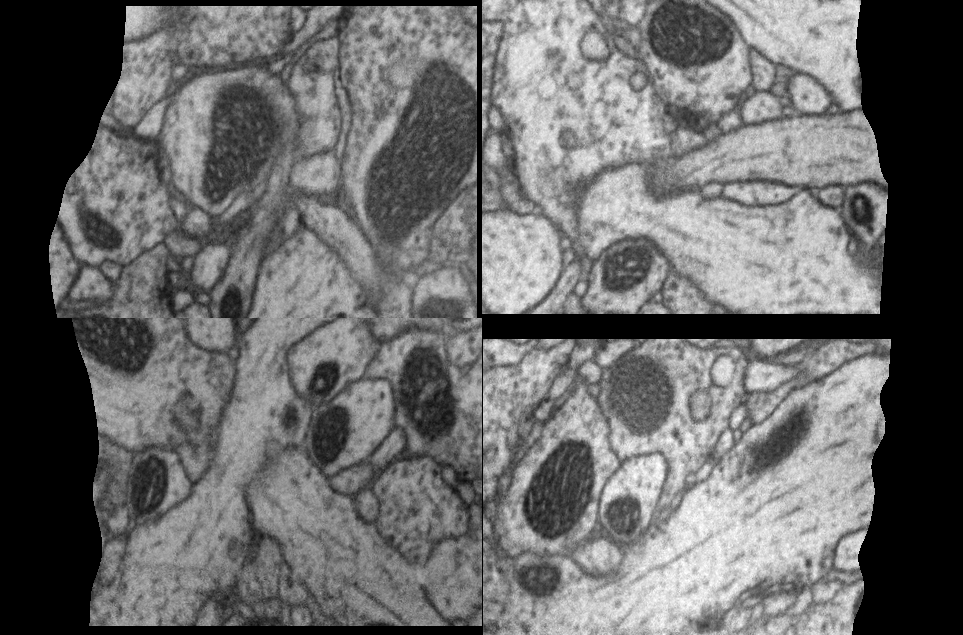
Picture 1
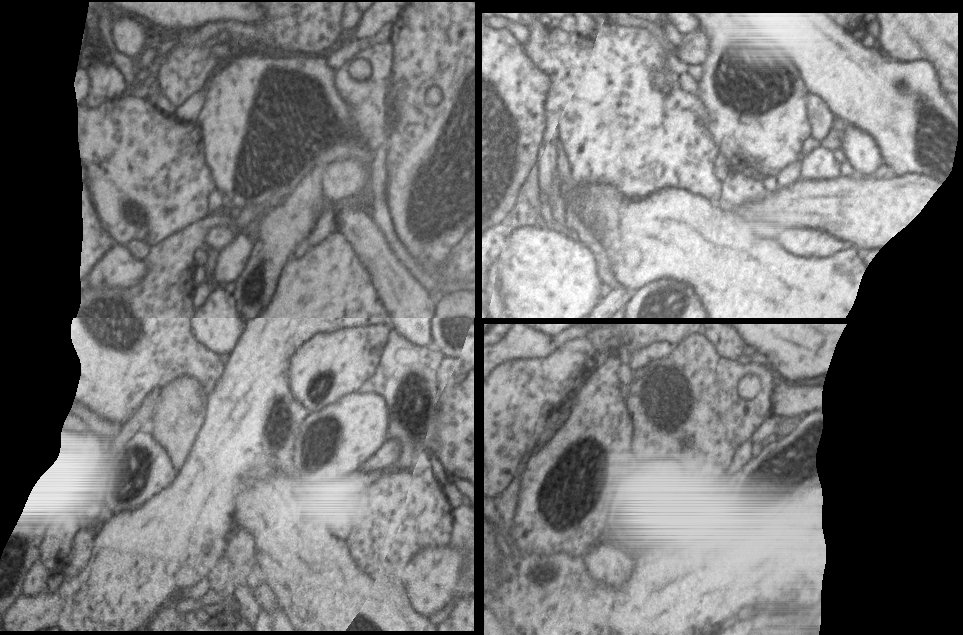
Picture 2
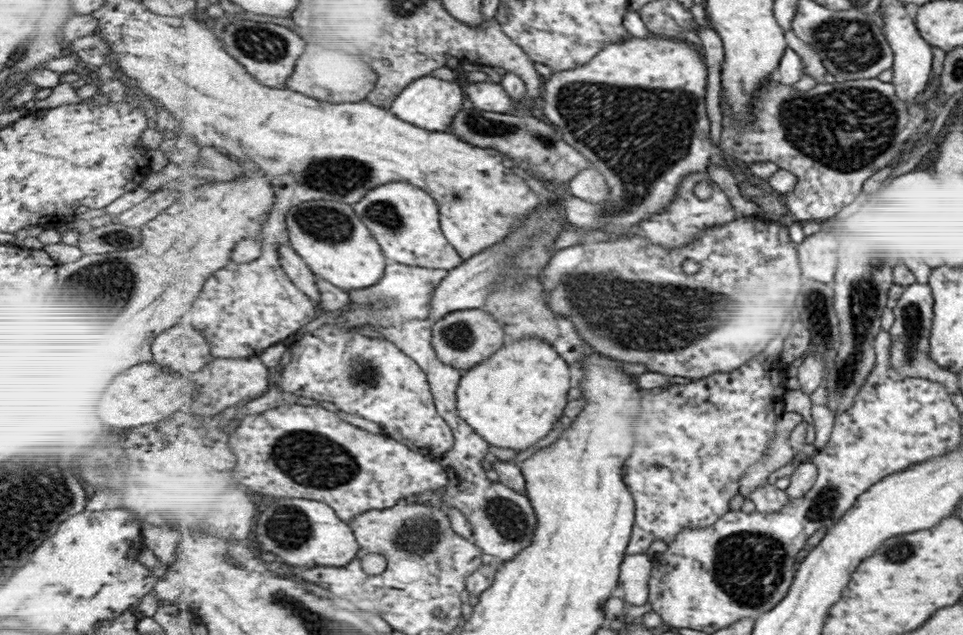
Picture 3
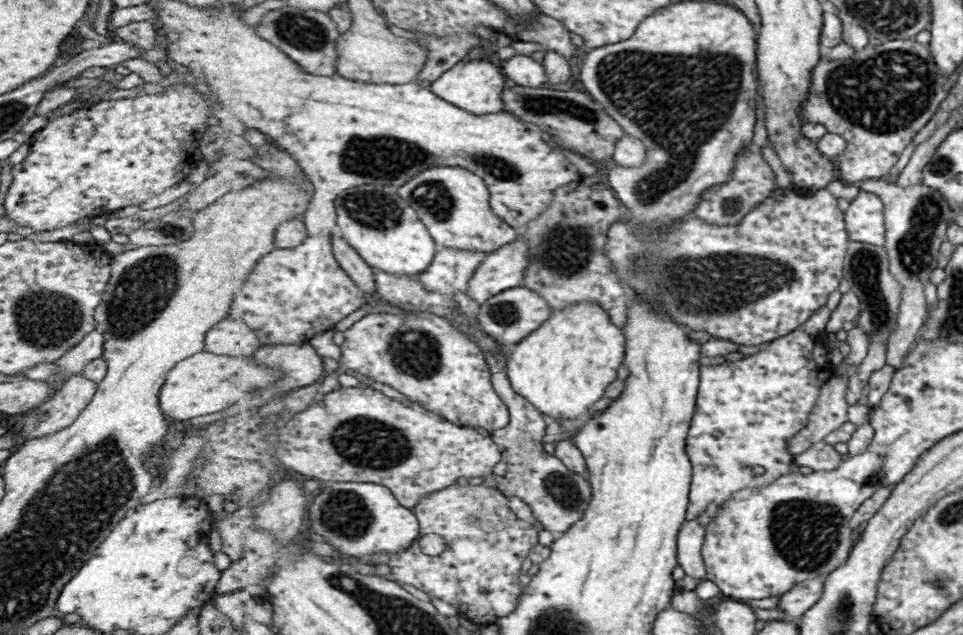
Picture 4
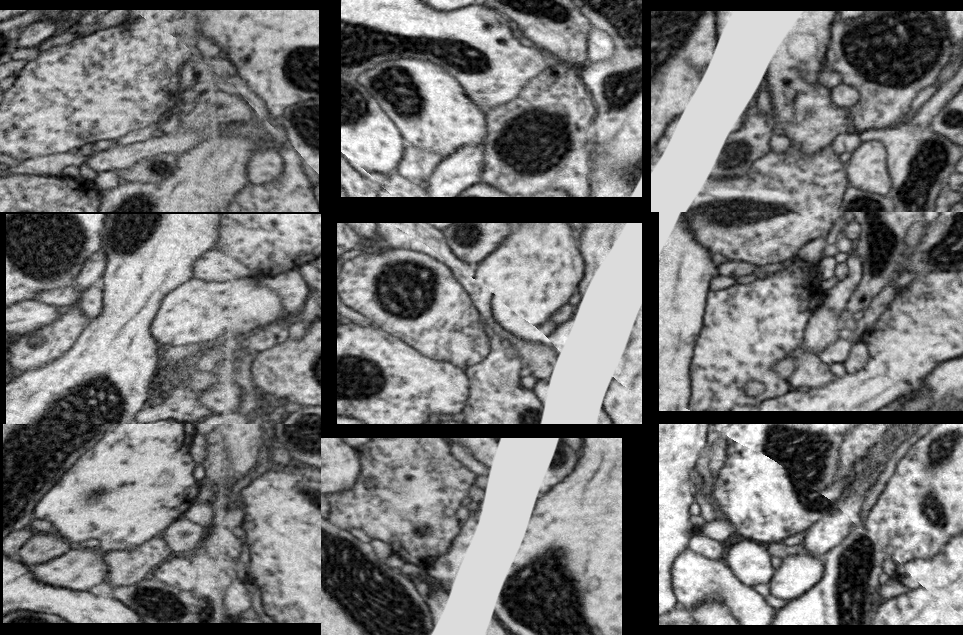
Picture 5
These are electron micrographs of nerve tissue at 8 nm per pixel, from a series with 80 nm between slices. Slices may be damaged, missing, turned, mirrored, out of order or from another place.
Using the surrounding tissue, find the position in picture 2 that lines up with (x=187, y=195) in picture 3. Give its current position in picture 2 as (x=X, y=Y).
(x=269, y=576)

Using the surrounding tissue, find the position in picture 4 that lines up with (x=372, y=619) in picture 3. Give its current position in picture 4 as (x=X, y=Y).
(x=437, y=599)

